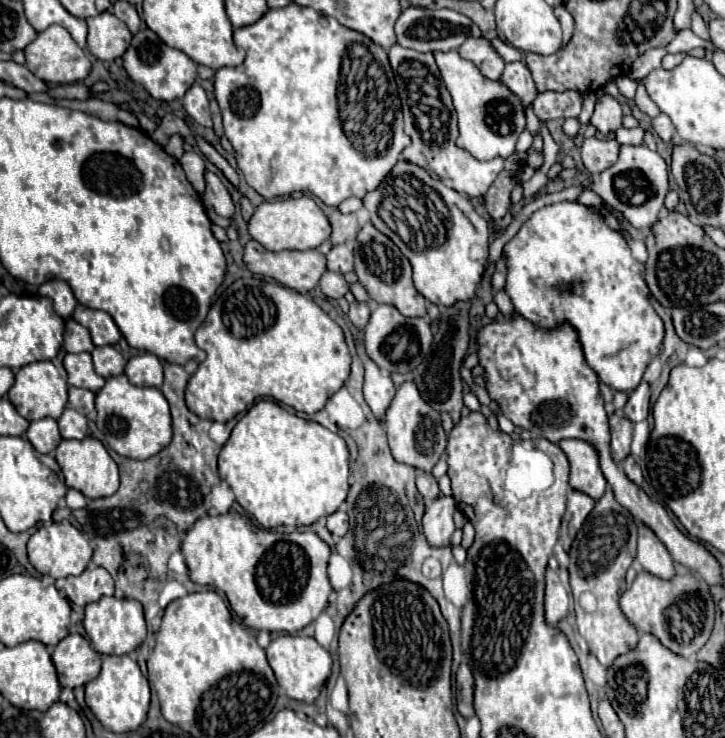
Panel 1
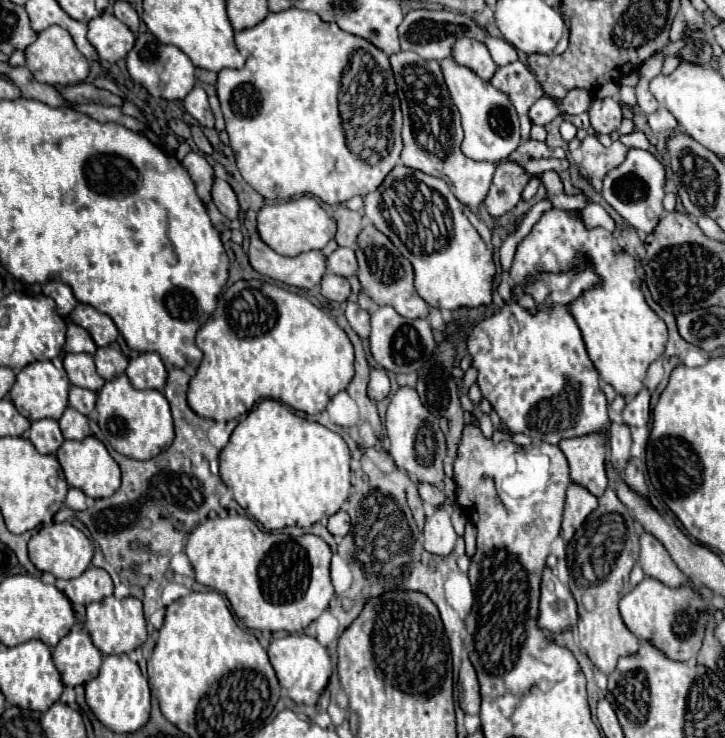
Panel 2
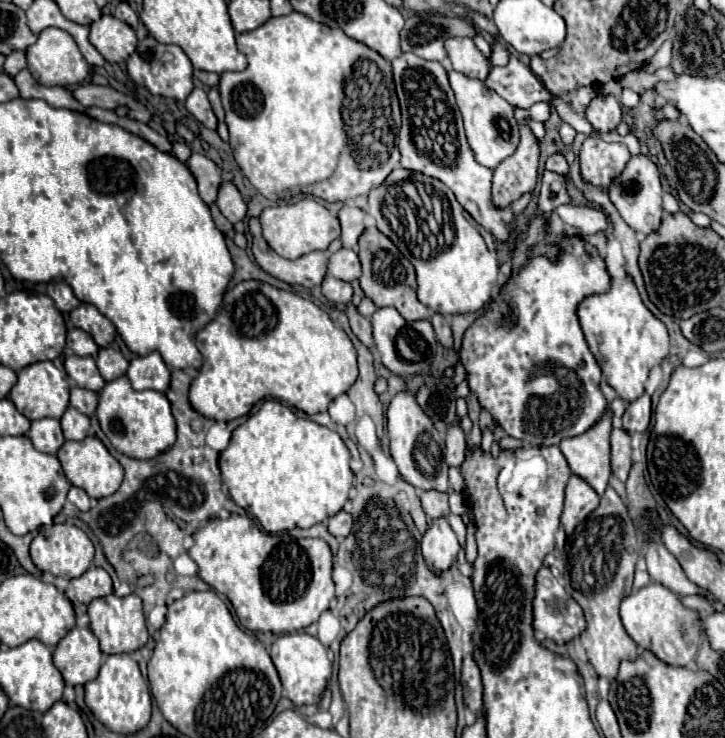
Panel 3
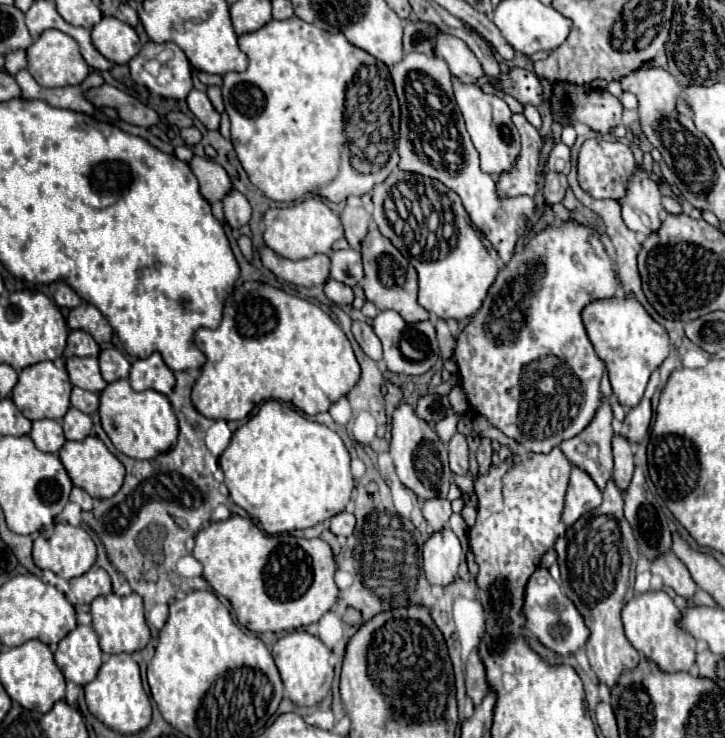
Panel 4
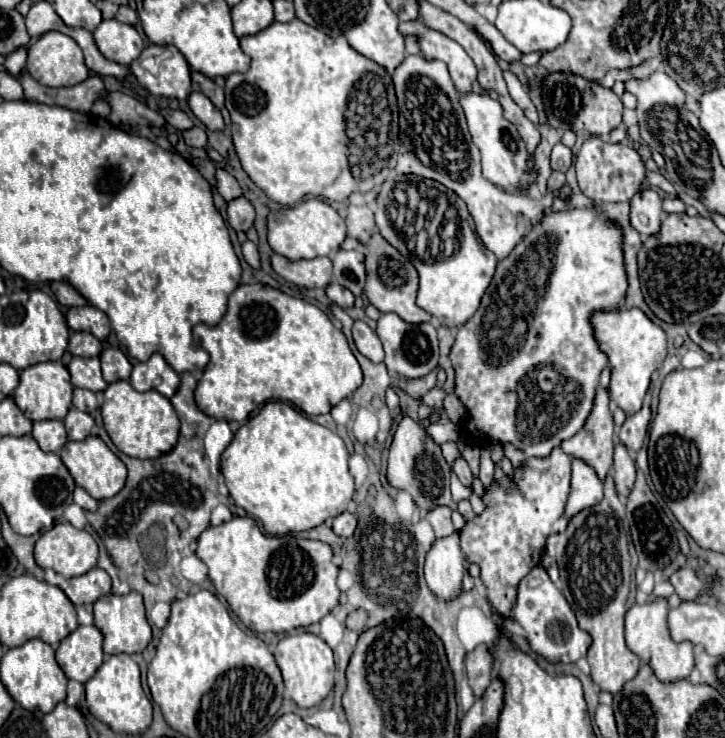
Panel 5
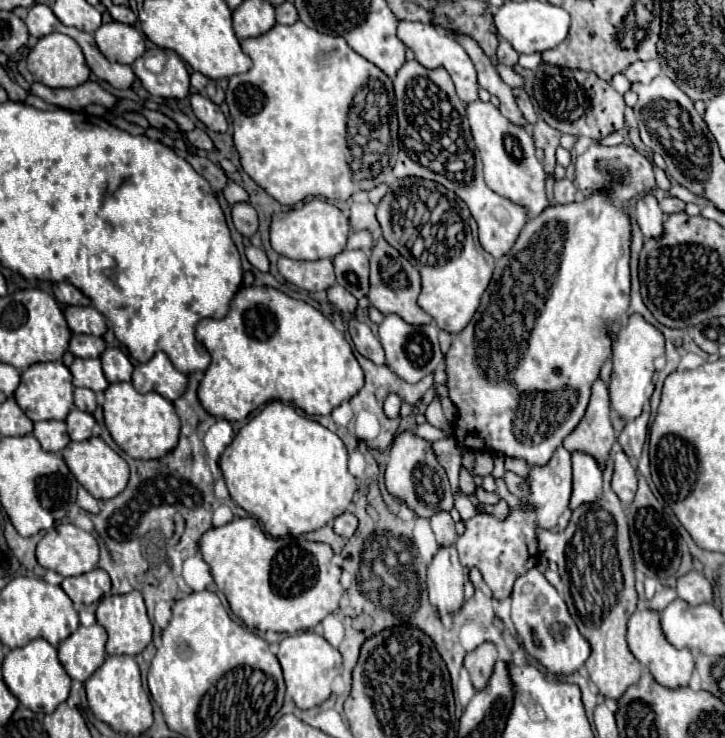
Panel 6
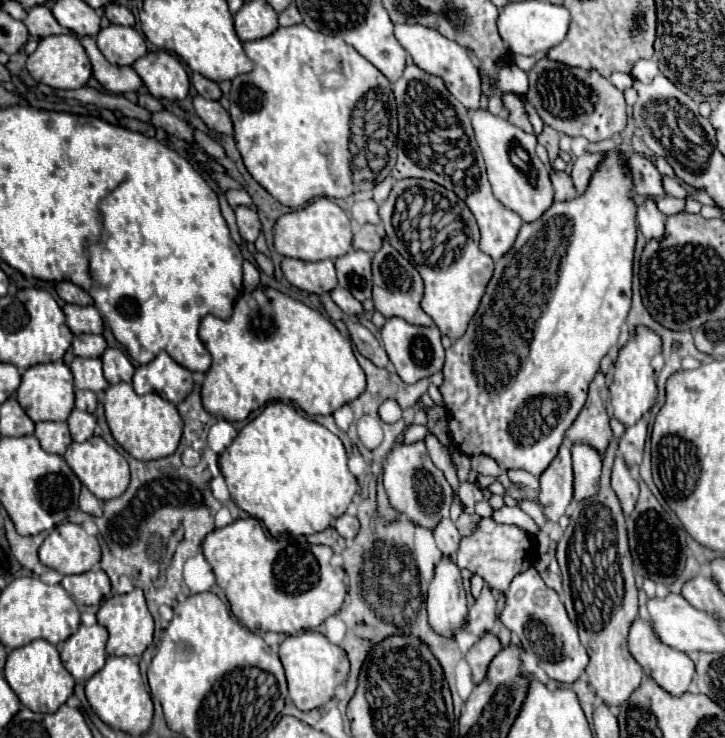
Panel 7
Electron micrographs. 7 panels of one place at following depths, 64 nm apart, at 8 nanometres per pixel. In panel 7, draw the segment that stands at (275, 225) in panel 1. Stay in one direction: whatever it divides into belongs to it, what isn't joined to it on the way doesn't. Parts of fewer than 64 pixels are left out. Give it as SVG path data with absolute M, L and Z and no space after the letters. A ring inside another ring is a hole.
M316 198L302 210L288 212L278 218L274 226L274 248L286 258L298 258L306 262L336 260L352 250L352 224L346 212L328 198Z

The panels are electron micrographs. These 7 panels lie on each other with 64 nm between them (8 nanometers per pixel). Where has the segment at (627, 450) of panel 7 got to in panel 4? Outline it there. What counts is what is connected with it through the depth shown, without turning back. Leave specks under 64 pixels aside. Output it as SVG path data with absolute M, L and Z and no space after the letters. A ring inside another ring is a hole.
M642 398L642 402L636 408L628 410L628 414L626 414L624 422L622 422L620 436L624 436L630 444L640 444L644 440L644 436L648 434L650 420L652 420L650 400Z

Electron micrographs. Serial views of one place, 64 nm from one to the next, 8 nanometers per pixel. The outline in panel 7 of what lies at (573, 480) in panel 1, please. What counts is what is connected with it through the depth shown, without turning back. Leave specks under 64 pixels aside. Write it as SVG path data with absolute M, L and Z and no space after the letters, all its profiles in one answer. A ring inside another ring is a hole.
M598 372L596 378L590 384L588 400L584 408L580 410L574 424L568 428L566 436L572 442L582 442L592 448L596 448L600 454L606 450L612 432L608 426L608 414L606 414L606 396L608 390L604 388L604 372Z

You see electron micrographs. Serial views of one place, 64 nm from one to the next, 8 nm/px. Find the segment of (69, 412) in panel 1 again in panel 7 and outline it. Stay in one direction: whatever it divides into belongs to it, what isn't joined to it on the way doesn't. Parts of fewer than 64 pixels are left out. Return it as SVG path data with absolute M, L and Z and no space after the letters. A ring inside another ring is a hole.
M74 408L70 418L68 418L68 426L70 426L72 440L74 442L84 442L94 434L96 416L90 414L90 412L80 412L78 408Z

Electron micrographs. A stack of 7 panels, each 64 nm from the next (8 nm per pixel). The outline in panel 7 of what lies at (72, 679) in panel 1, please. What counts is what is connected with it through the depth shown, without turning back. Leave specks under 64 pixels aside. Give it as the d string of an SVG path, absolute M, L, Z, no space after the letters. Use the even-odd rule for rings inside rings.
M85 611L81 614L81 623L76 634L72 634L62 644L60 658L66 670L76 680L88 680L106 662L106 642L108 630L100 626L94 612Z

